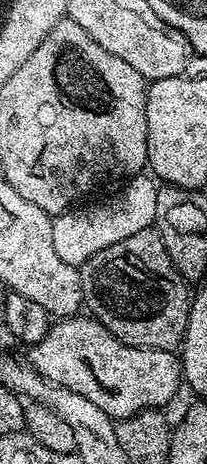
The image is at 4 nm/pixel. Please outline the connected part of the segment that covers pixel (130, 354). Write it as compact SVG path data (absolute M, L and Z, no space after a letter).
M78 315L76 317L67 317L58 320L56 323L50 324L47 335L38 345L32 346L28 350L29 357L27 356L28 364L32 365L37 370L39 375L43 375L48 381L53 382L54 385L61 385L64 389L75 391L75 395L83 395L87 399L91 399L91 403L95 403L95 407L99 407L99 411L103 411L114 419L123 417L130 417L144 409L161 409L165 404L172 399L177 393L177 388L182 388L183 374L181 371L181 358L176 352L168 349L140 349L134 345L128 345L119 340L115 335L111 335L111 331L107 331L107 327L103 327L103 323L99 323L91 315Z

